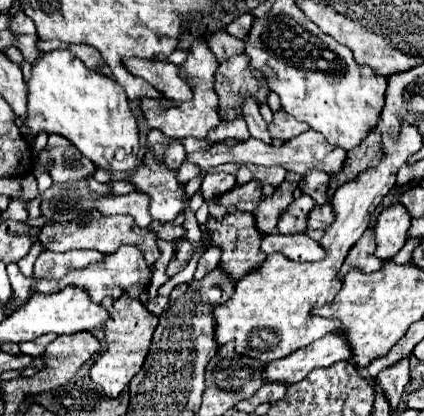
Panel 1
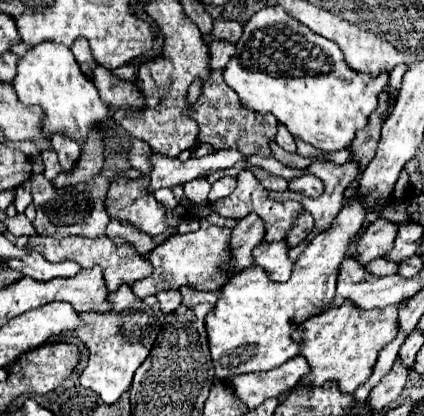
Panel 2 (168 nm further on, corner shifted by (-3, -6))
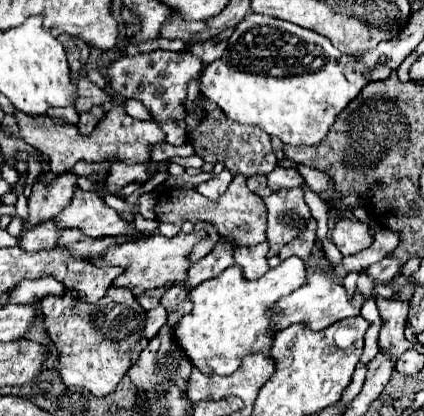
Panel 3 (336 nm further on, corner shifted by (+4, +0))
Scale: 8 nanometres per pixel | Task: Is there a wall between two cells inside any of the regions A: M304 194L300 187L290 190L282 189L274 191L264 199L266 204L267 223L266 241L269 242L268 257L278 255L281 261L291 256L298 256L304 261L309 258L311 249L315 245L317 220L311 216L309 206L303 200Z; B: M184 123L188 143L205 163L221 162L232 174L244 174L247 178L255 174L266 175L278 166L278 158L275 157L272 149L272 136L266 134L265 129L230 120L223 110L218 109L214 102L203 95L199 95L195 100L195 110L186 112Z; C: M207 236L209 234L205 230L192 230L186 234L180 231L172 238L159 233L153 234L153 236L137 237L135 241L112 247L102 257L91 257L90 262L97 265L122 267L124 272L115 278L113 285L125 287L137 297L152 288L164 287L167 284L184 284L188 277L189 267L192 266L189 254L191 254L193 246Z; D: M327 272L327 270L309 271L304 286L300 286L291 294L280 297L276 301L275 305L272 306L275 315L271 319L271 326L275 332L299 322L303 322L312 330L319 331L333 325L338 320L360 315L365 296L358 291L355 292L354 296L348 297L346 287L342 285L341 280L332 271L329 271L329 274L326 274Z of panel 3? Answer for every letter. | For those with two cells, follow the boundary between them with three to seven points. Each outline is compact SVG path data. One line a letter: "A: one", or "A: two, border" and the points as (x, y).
A: two, border (311, 216), (302, 230), (287, 242), (277, 252), (278, 254)
B: one
C: one
D: one

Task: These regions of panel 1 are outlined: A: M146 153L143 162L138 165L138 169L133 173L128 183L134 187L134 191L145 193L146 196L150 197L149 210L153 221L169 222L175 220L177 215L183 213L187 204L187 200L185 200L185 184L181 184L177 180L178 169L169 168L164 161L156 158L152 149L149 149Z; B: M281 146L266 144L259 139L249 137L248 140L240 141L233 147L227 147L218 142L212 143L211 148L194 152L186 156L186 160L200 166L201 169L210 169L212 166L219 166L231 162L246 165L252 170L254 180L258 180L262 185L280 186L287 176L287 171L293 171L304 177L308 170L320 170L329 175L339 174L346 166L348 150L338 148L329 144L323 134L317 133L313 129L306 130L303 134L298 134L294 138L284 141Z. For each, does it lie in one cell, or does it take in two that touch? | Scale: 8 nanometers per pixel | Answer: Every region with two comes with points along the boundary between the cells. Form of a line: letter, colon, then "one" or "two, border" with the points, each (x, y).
A: one
B: two, border (246, 165), (270, 166), (274, 164), (280, 165), (287, 170)

